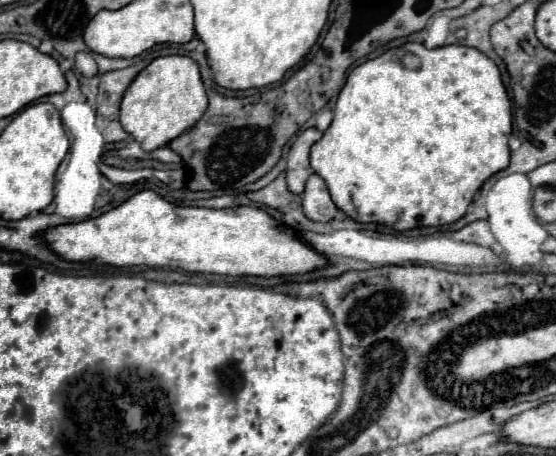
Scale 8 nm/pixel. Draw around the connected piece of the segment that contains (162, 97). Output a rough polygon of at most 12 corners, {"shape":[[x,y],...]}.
{"shape":[[187,55],[129,85],[121,125],[143,151],[193,127],[207,93]]}

